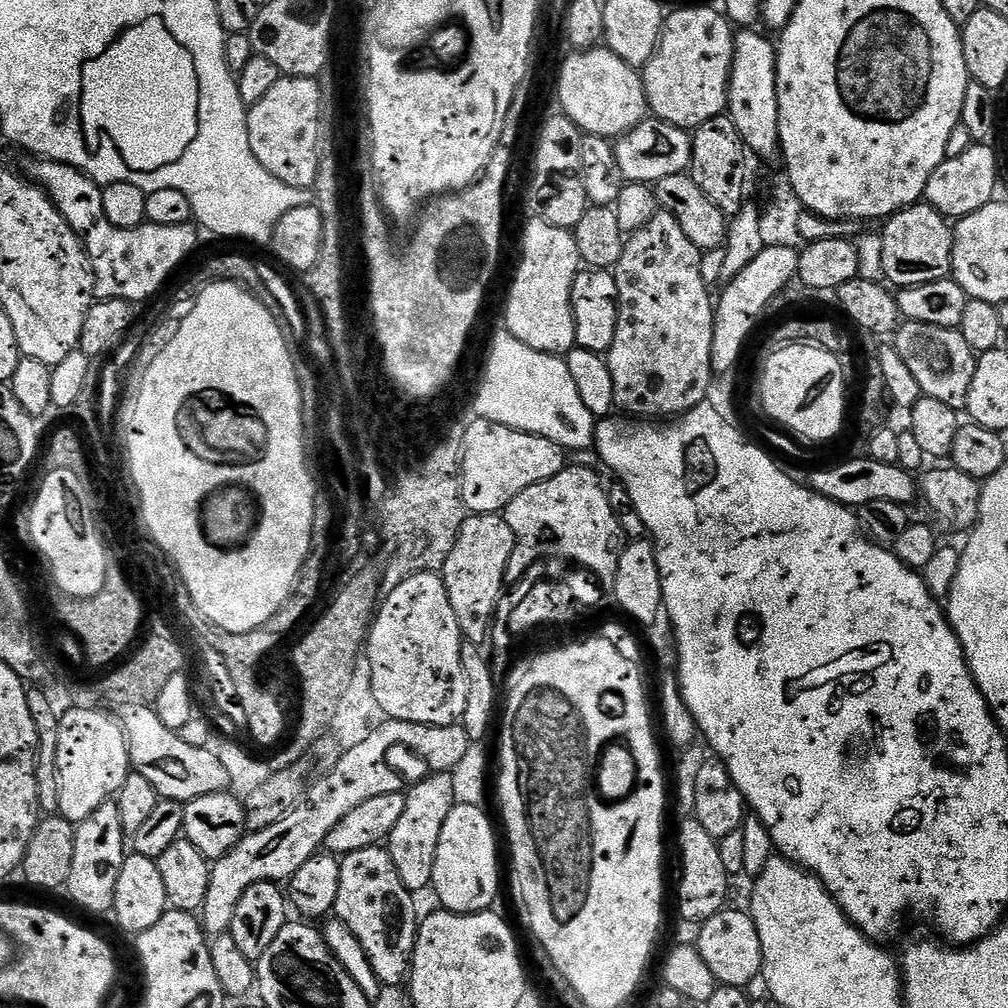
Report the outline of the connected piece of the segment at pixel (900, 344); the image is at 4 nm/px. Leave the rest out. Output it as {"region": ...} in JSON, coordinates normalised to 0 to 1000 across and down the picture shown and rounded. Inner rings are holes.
{"region":[[[897,317],[887,330],[887,343],[895,351],[895,359],[907,371],[914,390],[949,407],[960,404],[962,379],[966,379],[969,349],[954,335],[951,325],[923,323],[923,319]]]}

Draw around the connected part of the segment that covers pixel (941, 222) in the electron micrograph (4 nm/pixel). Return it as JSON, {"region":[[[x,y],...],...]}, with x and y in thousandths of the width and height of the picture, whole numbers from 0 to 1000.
{"region":[[[910,200],[903,206],[881,215],[875,227],[875,264],[877,278],[890,287],[931,280],[944,274],[945,223],[931,208],[919,200]]]}

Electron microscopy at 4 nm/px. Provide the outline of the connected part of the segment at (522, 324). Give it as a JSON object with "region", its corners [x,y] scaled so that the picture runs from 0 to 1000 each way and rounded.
{"region":[[[528,216],[525,219],[520,226],[516,267],[504,290],[502,326],[522,343],[560,355],[564,347],[571,344],[567,285],[569,276],[577,269],[571,235],[564,227],[546,224],[546,220],[541,218]]]}

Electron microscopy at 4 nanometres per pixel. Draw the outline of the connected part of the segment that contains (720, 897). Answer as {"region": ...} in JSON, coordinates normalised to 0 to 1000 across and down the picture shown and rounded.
{"region":[[[683,812],[675,821],[675,853],[679,856],[679,866],[675,869],[675,909],[693,919],[708,907],[717,905],[722,893],[722,873],[724,867],[716,859],[716,847],[712,834],[700,827],[696,815]]]}

